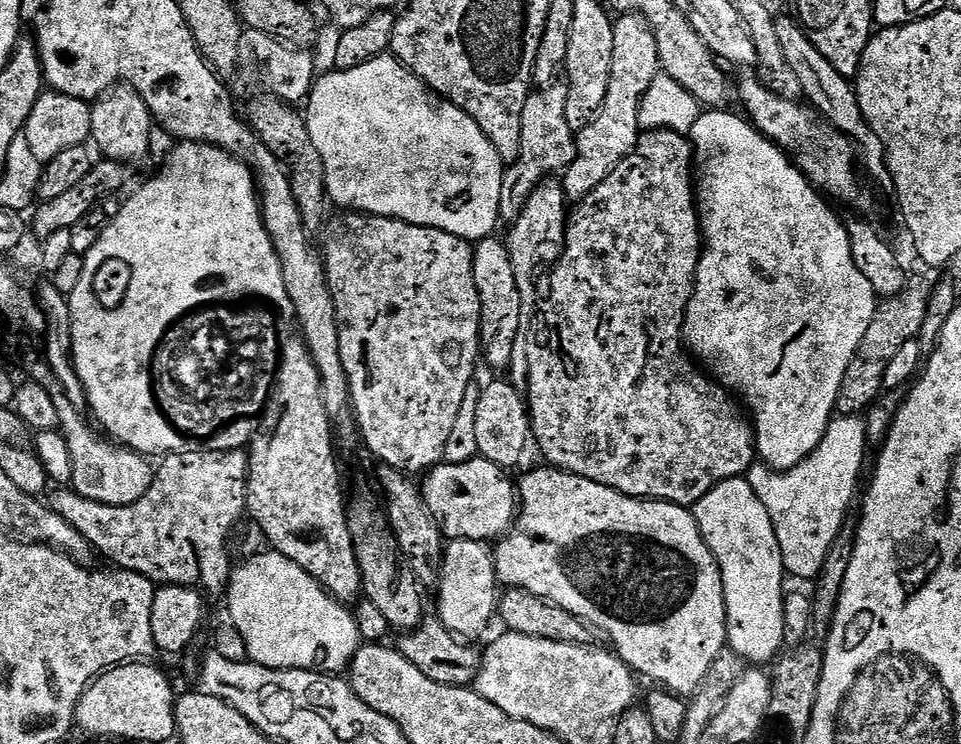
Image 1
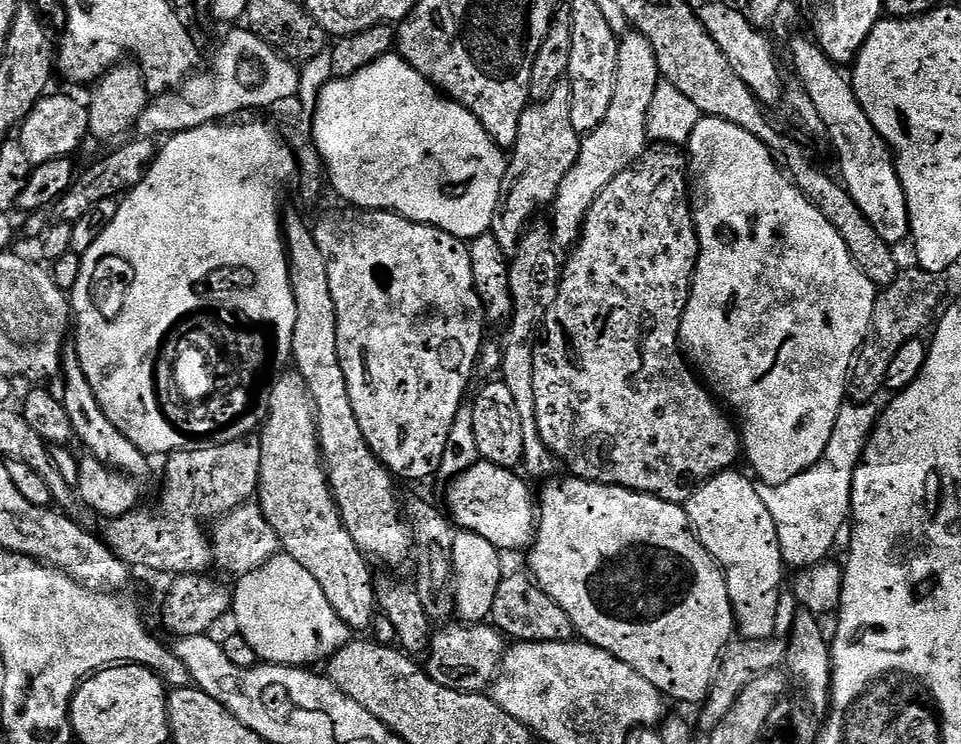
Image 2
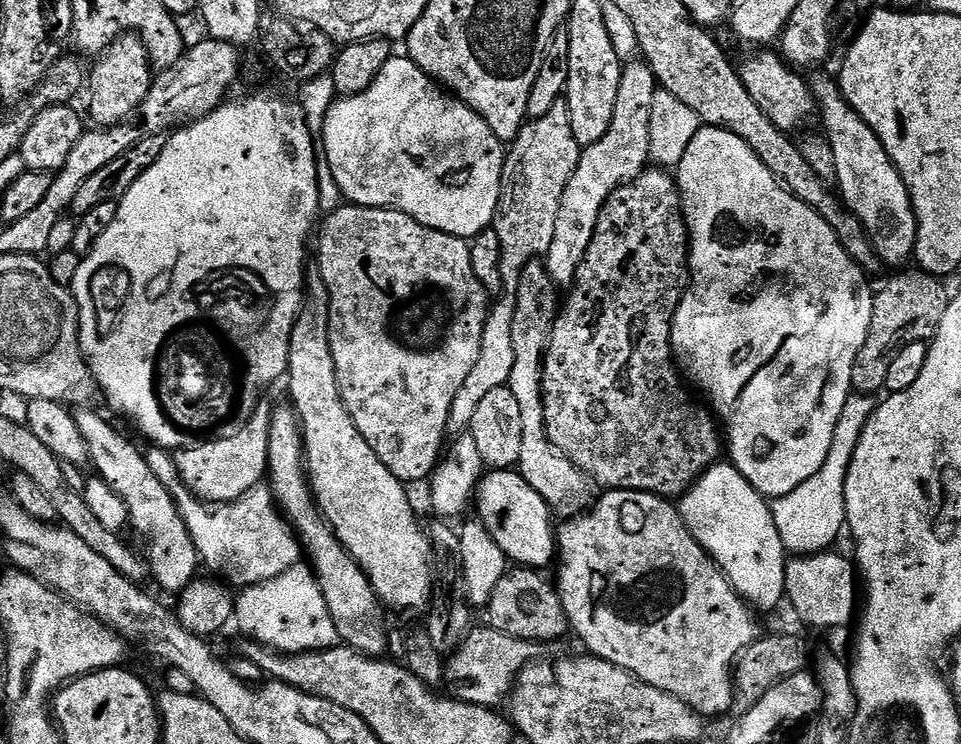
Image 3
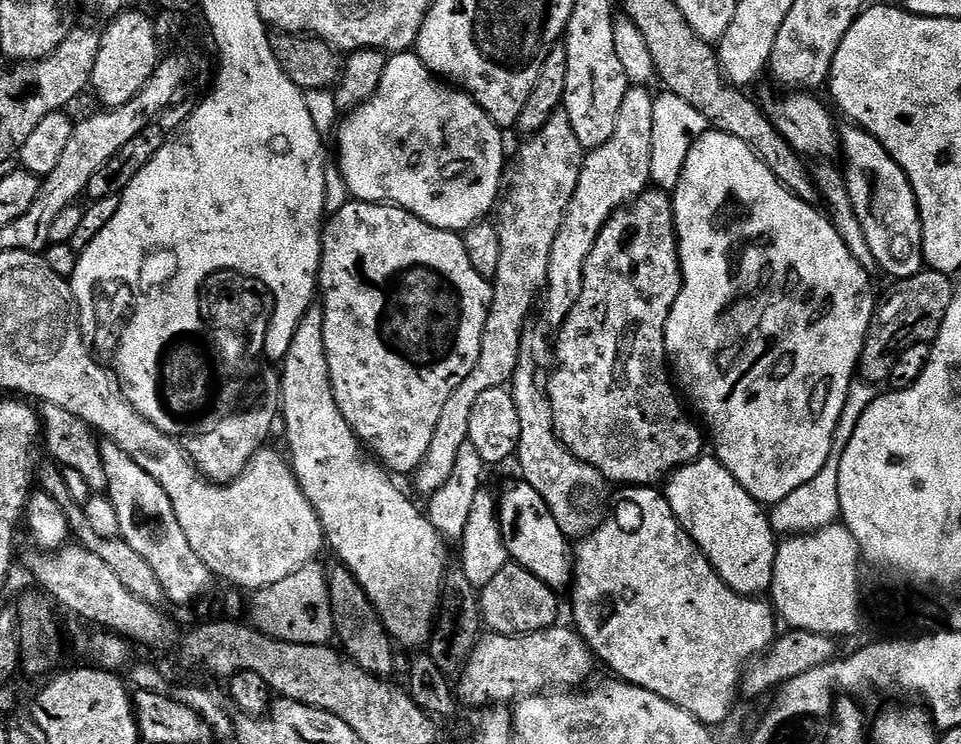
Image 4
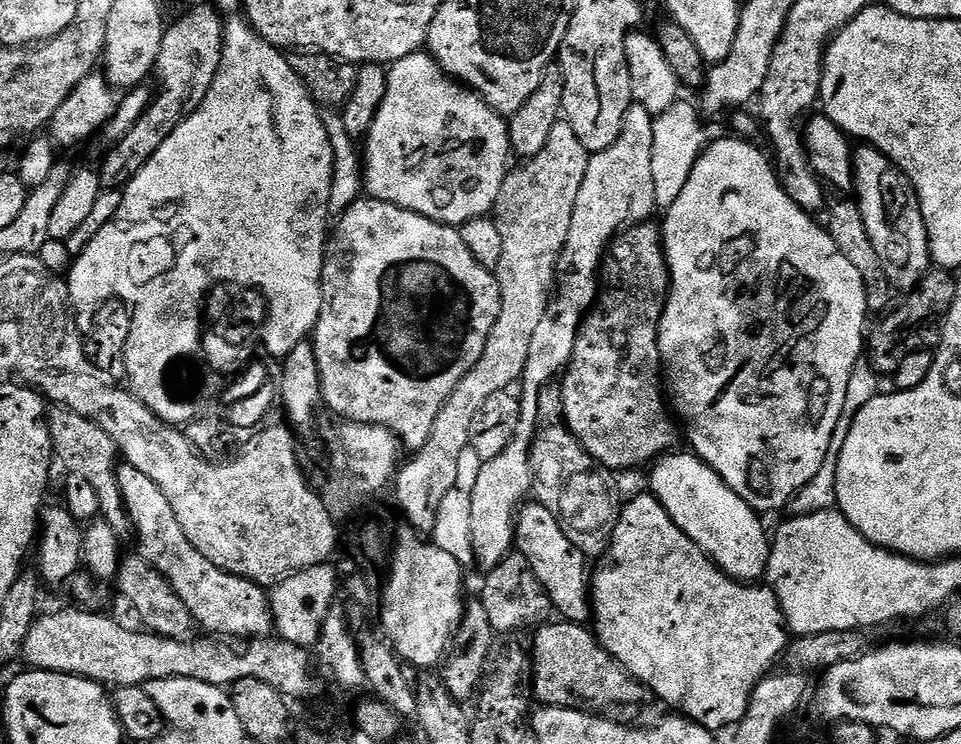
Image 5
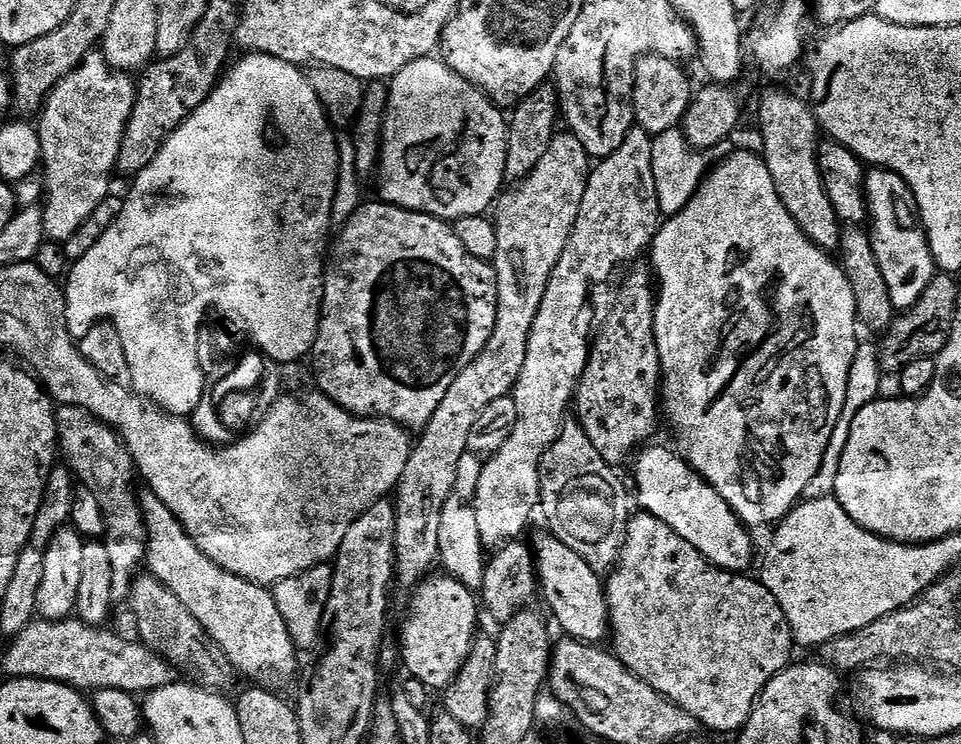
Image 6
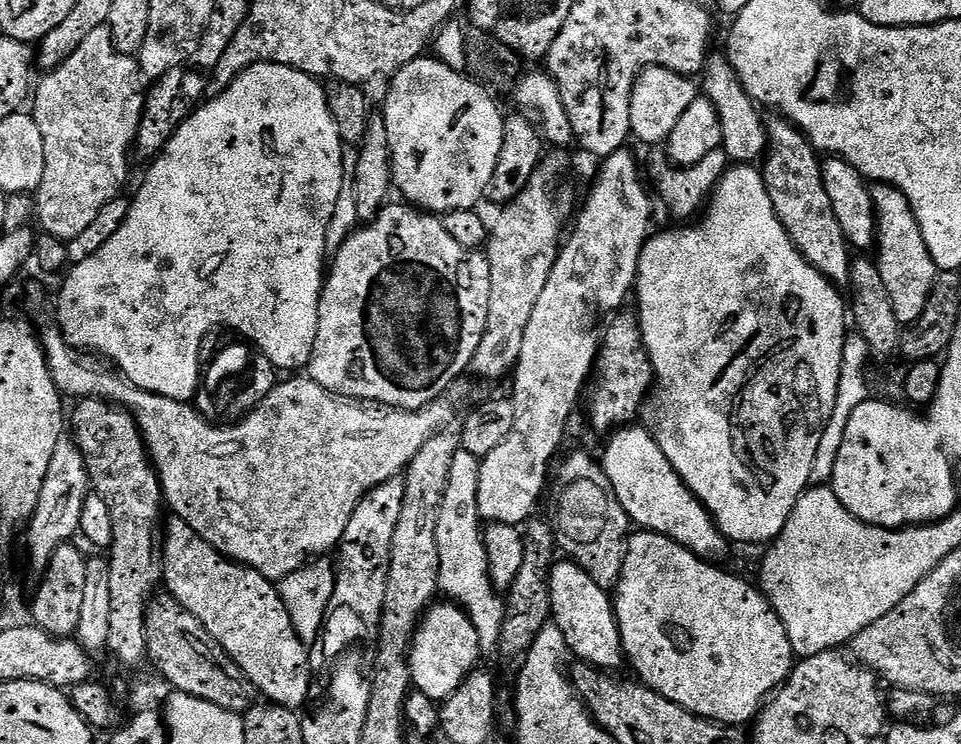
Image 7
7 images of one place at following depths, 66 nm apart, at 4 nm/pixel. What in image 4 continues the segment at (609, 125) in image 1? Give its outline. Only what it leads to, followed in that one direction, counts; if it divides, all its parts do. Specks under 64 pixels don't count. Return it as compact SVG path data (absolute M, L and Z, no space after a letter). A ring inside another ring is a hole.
M644 86L629 87L626 98L622 98L622 110L618 110L618 123L614 125L614 134L602 146L591 149L585 155L582 174L578 178L578 190L574 190L574 198L564 215L564 226L558 230L558 238L554 238L554 246L550 250L550 266L548 267L547 295L552 295L552 305L548 312L557 322L568 319L572 307L578 302L584 285L584 263L594 250L594 242L598 234L606 226L606 222L614 213L637 200L642 193L649 191L652 175L650 174L650 134L654 134L654 96Z

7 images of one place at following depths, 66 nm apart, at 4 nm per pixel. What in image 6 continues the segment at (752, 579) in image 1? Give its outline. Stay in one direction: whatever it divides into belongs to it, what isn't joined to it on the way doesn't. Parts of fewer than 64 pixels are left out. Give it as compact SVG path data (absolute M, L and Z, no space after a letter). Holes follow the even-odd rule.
M647 448L635 457L634 496L640 499L639 507L654 518L666 522L674 534L686 538L686 542L690 542L690 546L694 546L694 550L701 552L716 568L747 573L756 556L756 548L752 545L753 533L748 525L743 524L738 514L730 510L726 498L722 498L714 486L706 483L683 456L673 449L672 453L668 448Z

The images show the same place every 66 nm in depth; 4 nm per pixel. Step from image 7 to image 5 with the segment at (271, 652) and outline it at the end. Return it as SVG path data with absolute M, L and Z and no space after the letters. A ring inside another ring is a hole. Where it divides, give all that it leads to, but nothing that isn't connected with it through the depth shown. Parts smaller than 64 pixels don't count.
M121 463L116 469L116 477L136 544L140 547L137 548L138 555L146 558L146 562L150 562L150 566L154 566L154 570L170 582L174 594L178 594L186 610L190 610L193 621L199 627L201 624L205 633L217 638L267 637L274 628L269 593L253 580L232 576L214 566L214 562L202 558L202 554L194 550L190 538L182 534L182 526L178 526L178 518L174 518L170 501L150 478L146 478L146 474L141 474L134 466Z

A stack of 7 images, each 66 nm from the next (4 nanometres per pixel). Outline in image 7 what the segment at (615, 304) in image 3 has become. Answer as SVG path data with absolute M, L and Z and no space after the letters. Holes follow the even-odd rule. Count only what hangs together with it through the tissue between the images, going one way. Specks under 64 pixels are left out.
M617 311L611 317L612 325L602 332L602 343L594 365L598 375L595 377L596 393L592 396L590 424L605 434L631 425L635 421L632 419L641 415L648 393L654 387L652 360L648 357L642 338L640 317L635 311L628 311Z

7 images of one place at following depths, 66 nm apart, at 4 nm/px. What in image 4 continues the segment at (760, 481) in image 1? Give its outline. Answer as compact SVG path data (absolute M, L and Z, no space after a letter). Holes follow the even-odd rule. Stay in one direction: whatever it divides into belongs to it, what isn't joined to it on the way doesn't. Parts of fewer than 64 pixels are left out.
M863 378L853 379L846 398L846 406L842 406L842 418L838 418L838 426L834 430L834 442L826 466L822 466L822 470L818 470L818 474L814 474L814 478L810 478L810 482L806 482L806 486L798 486L798 490L794 490L794 494L782 498L782 502L778 502L771 509L770 519L772 527L776 529L777 533L803 534L822 528L825 524L837 523L840 516L840 495L838 494L840 459L845 446L850 442L850 437L853 436L854 430L858 426L858 418L862 418L862 414L866 414L870 402L874 402L877 395L877 385L870 384Z

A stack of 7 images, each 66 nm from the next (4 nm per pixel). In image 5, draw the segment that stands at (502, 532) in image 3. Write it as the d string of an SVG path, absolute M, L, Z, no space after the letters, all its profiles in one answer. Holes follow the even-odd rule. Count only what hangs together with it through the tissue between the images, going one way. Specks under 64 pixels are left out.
M528 502L519 509L514 548L530 562L530 570L536 575L538 582L542 582L553 609L559 615L561 612L564 615L561 617L567 623L587 625L592 615L589 561L574 546L574 542L570 542L570 538L562 534L558 518L554 518L554 514L546 510L546 506L539 502Z

